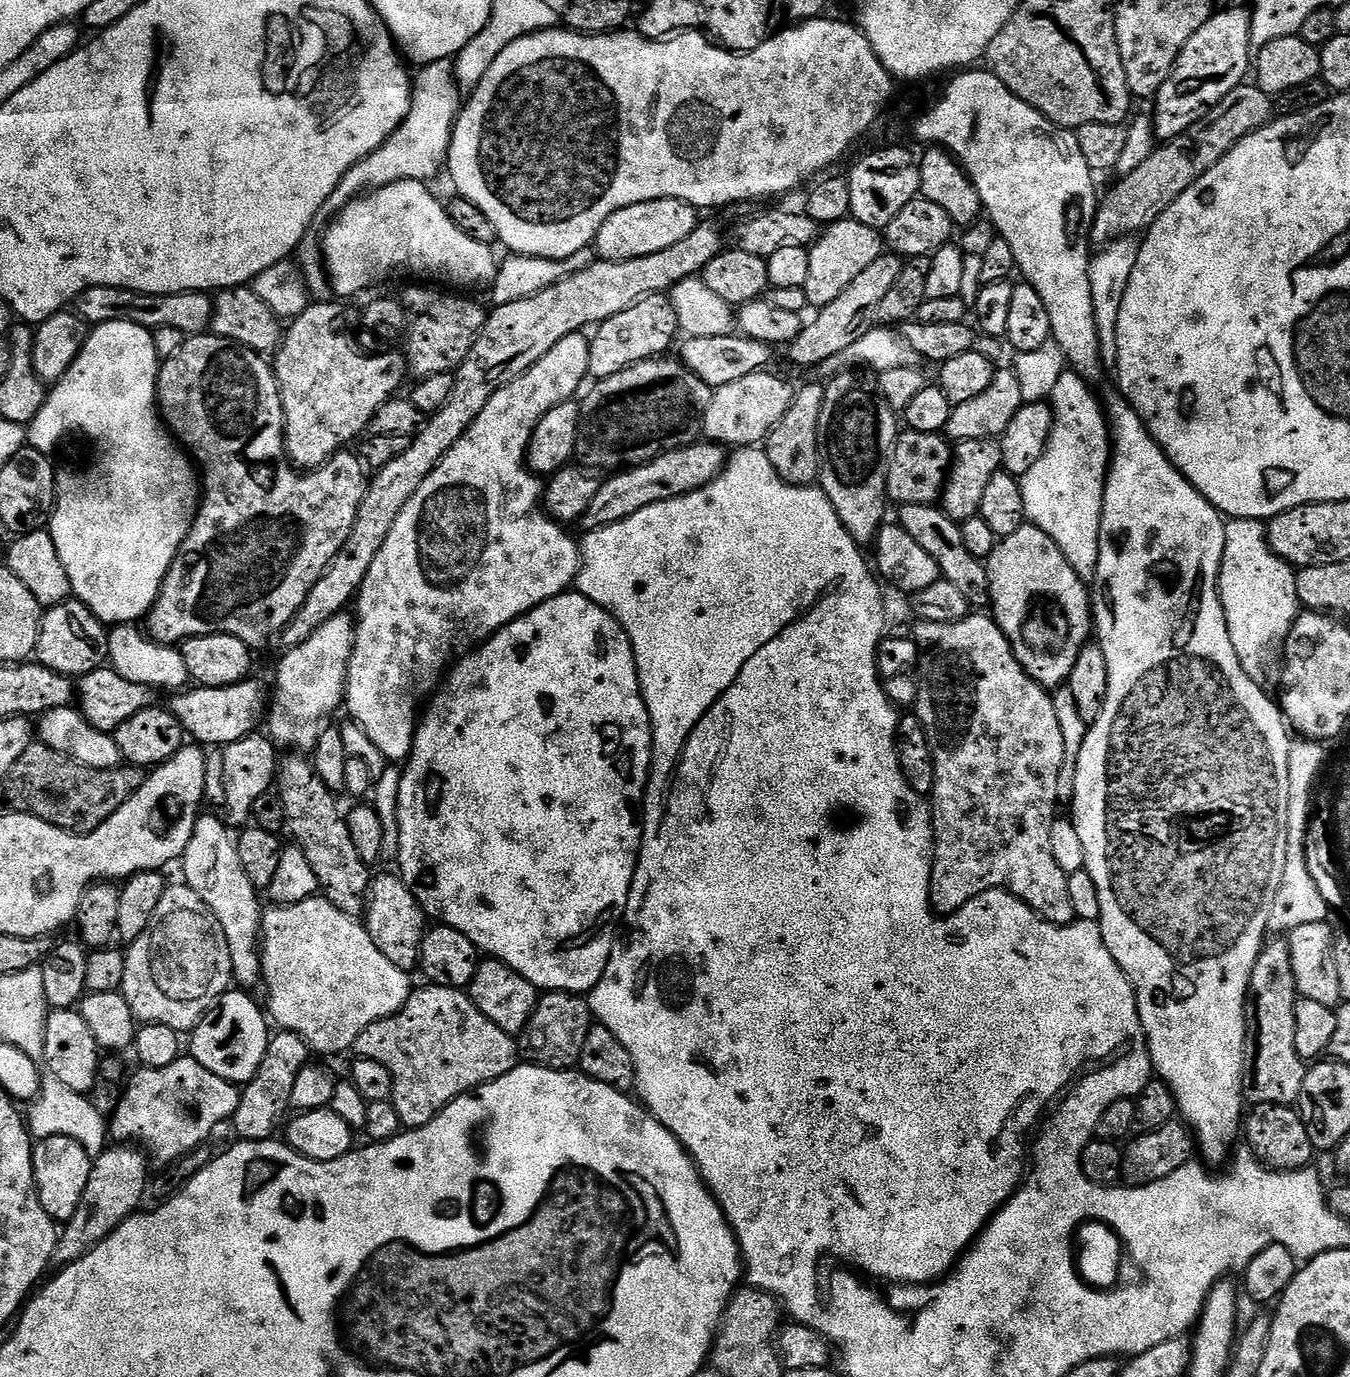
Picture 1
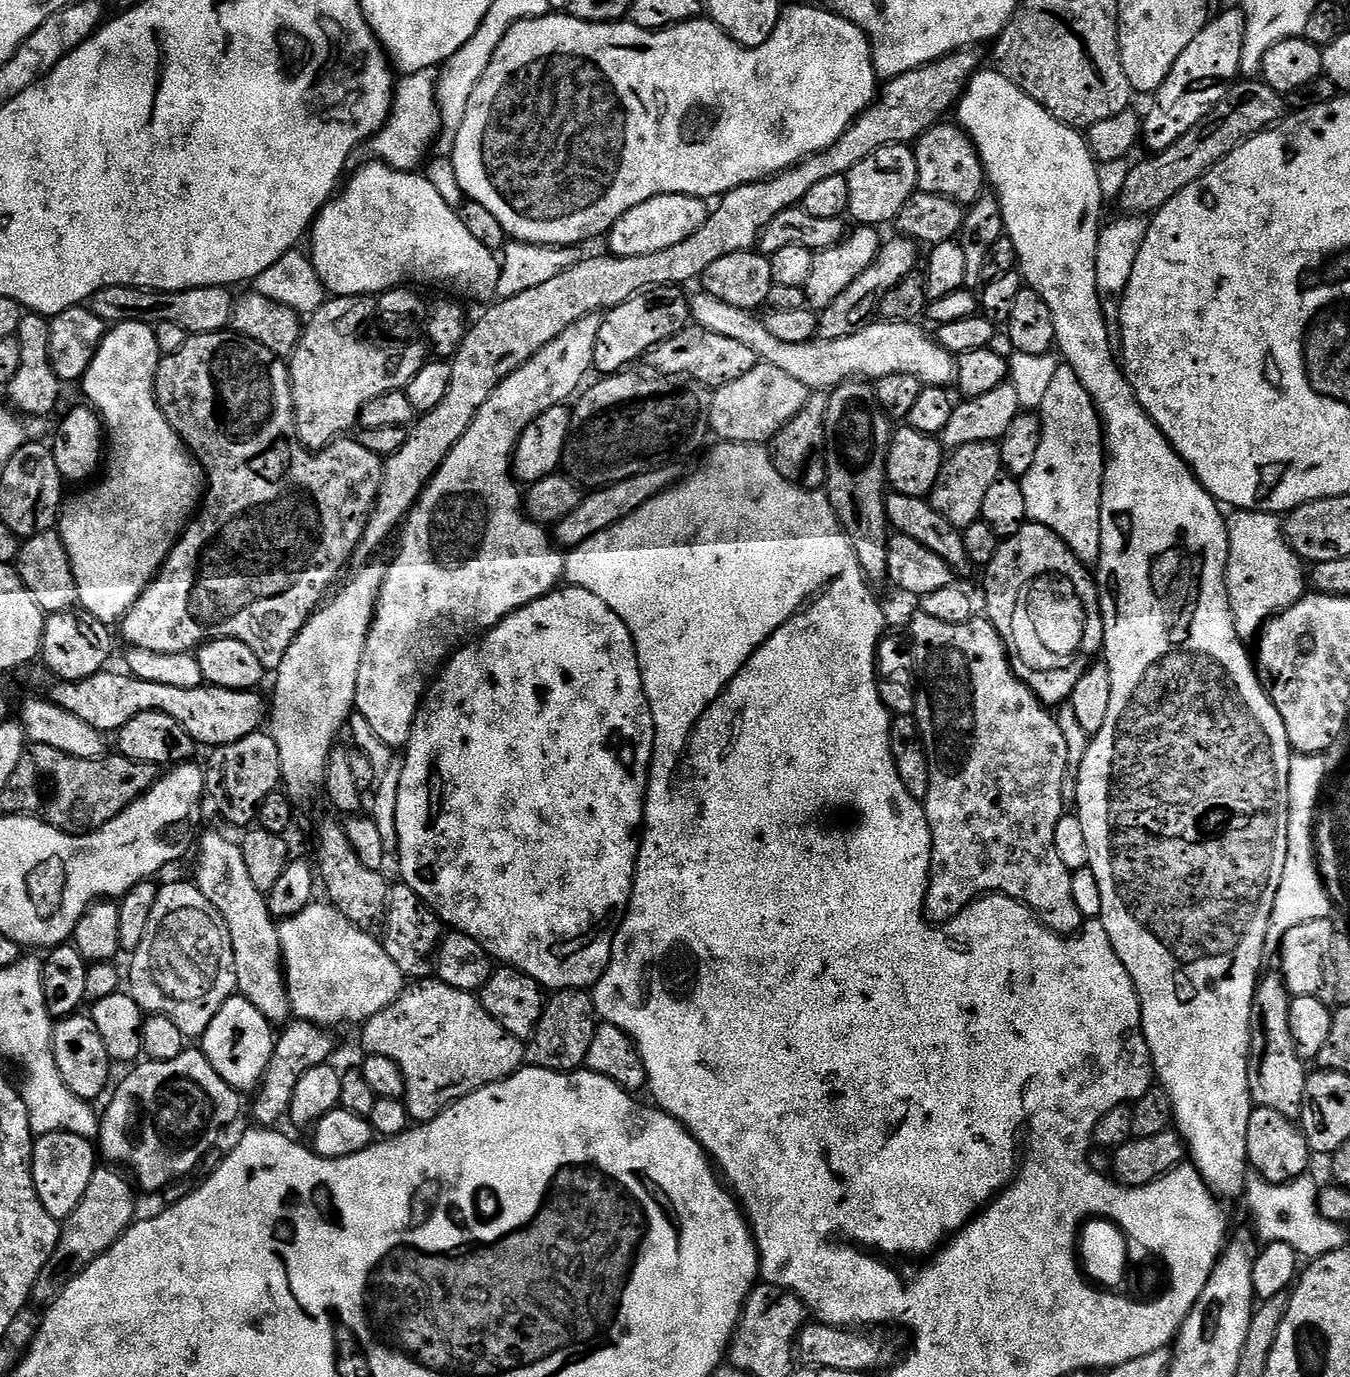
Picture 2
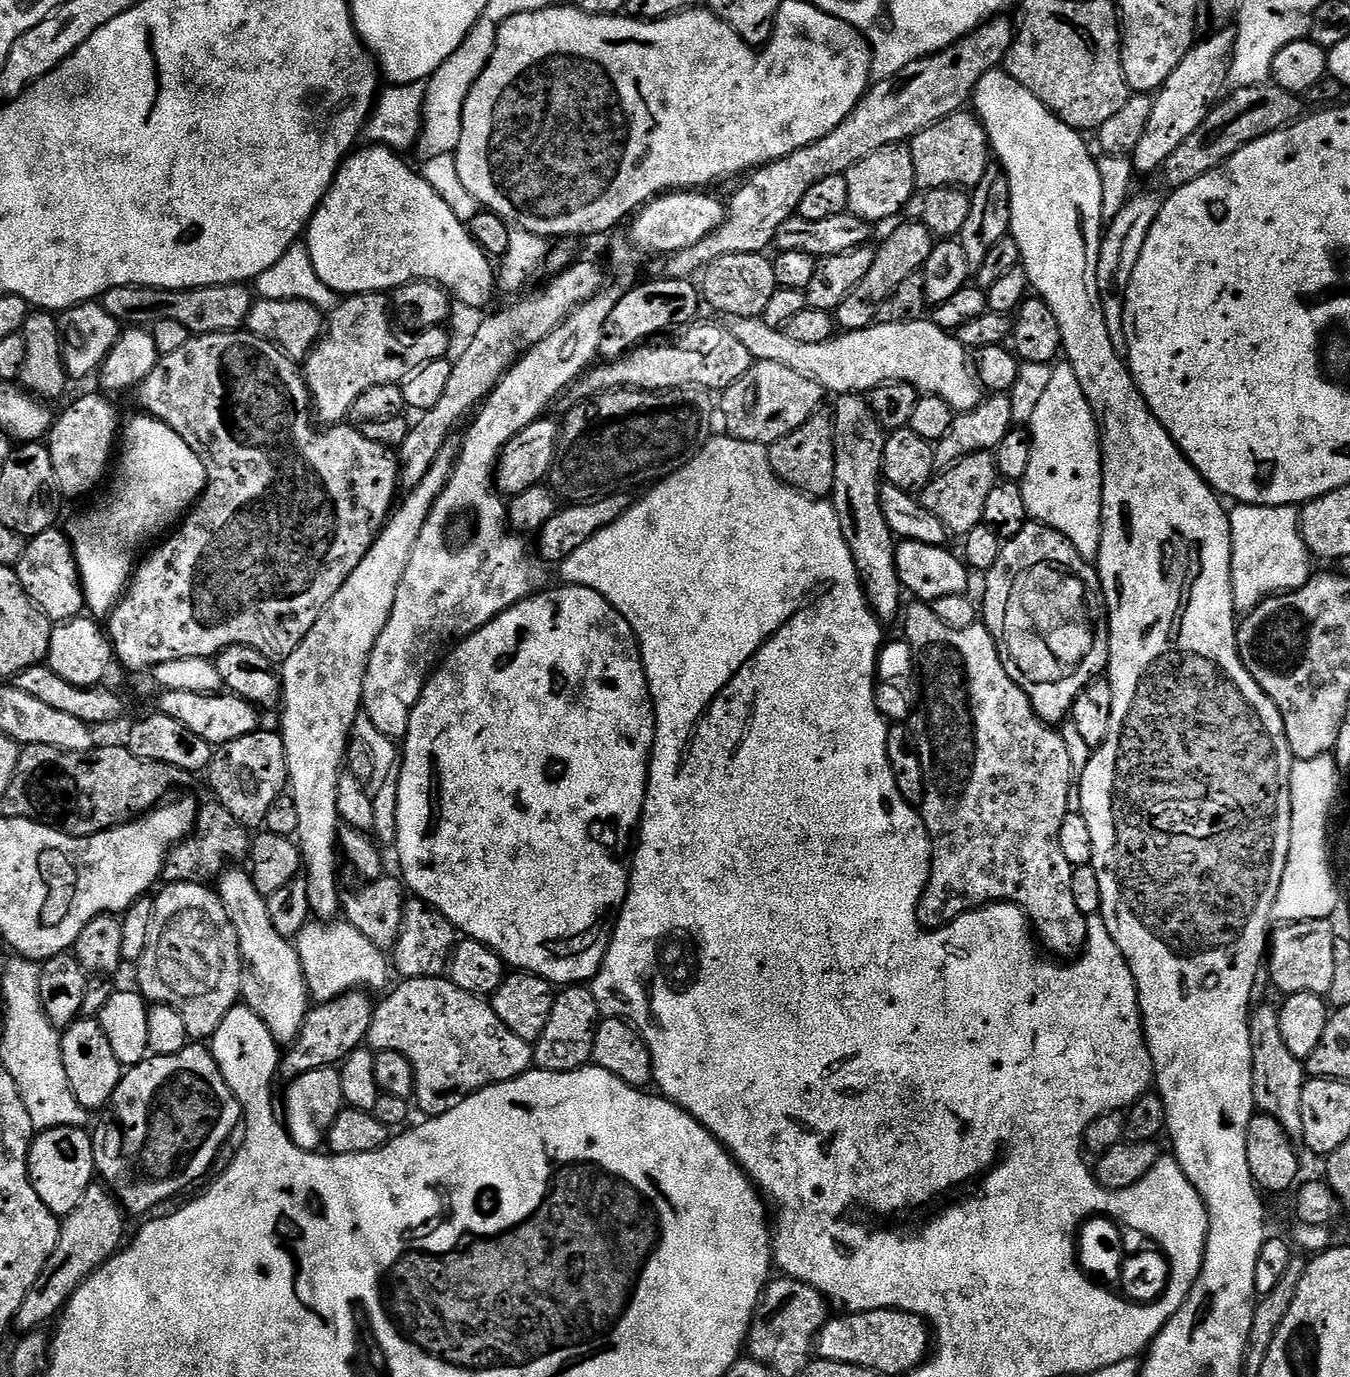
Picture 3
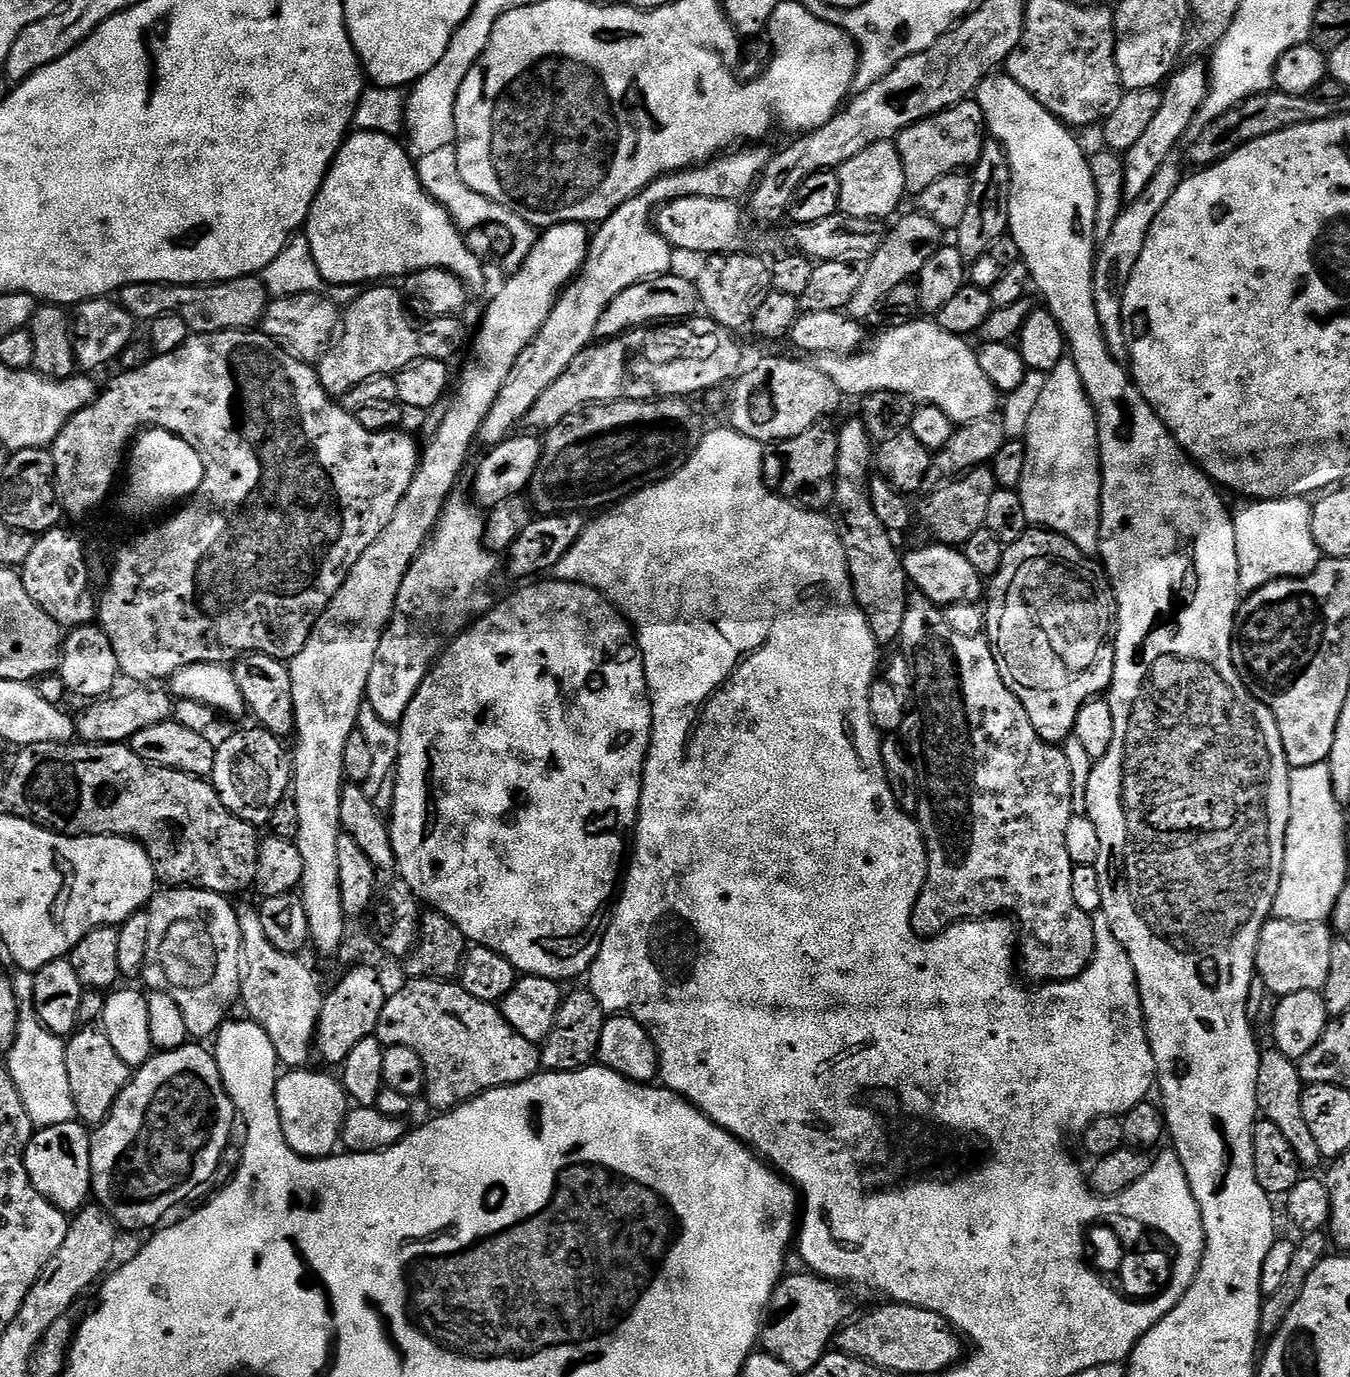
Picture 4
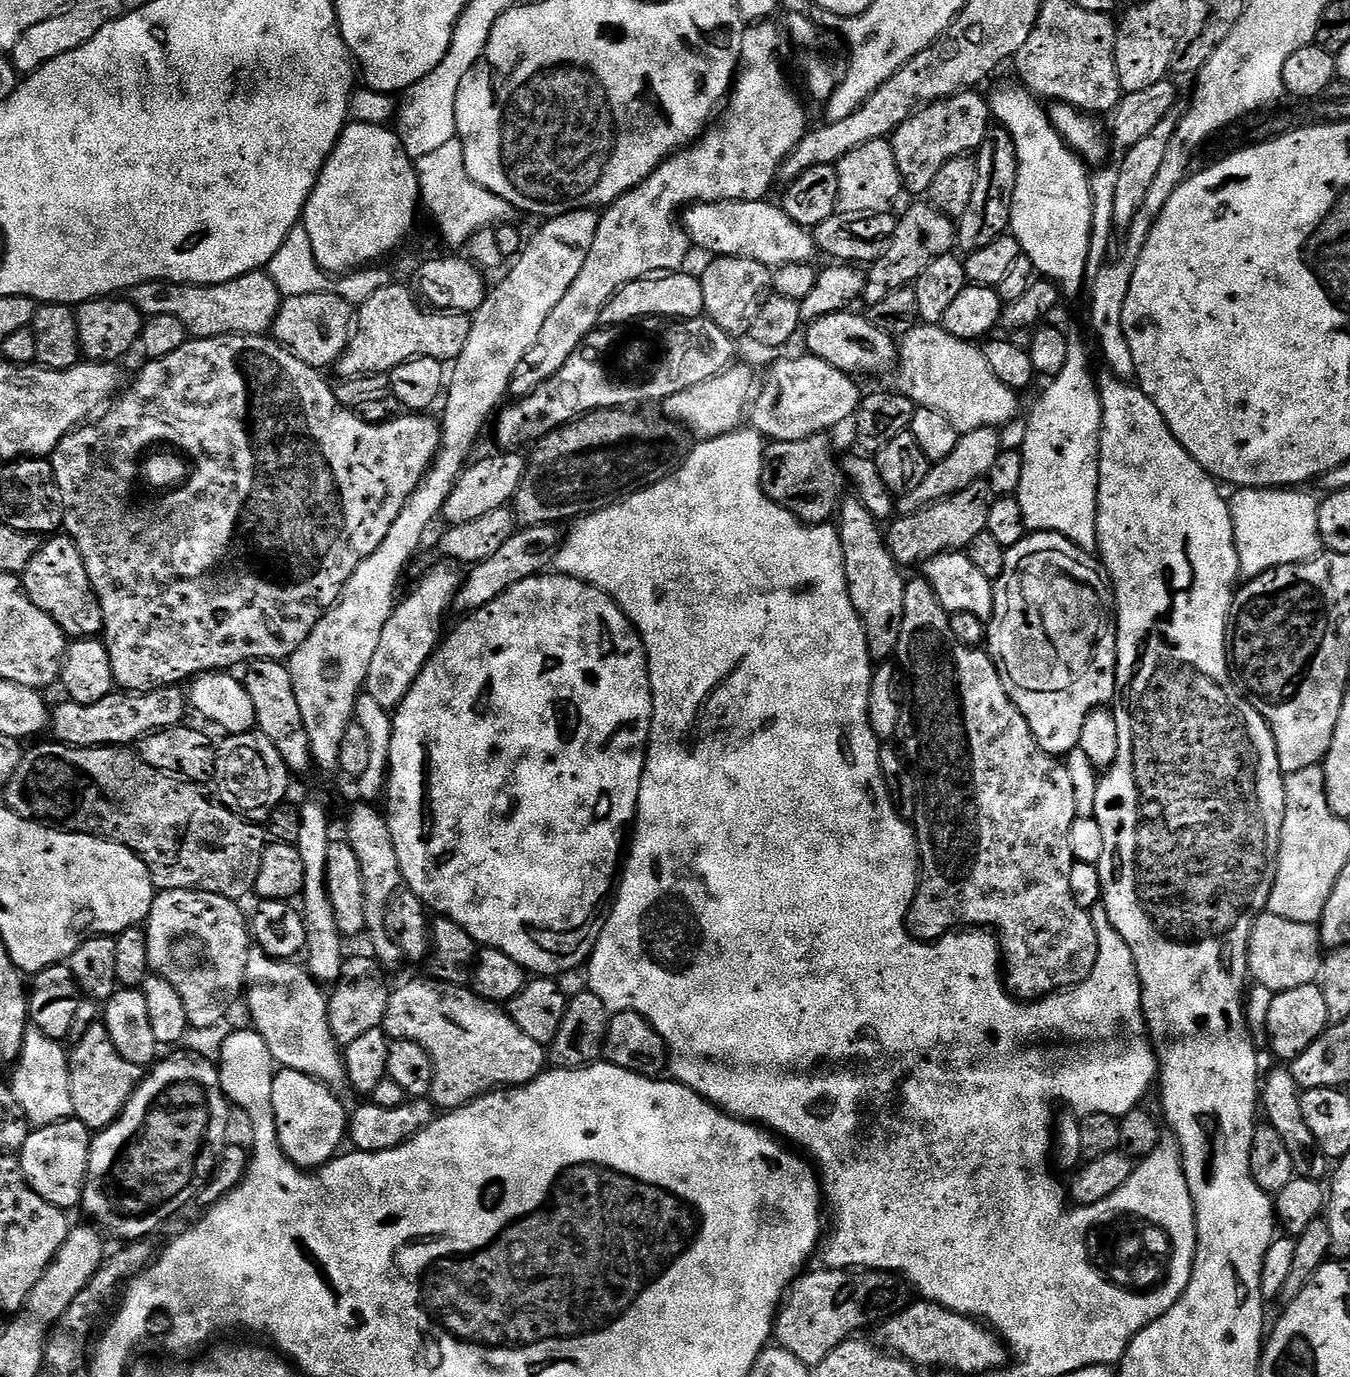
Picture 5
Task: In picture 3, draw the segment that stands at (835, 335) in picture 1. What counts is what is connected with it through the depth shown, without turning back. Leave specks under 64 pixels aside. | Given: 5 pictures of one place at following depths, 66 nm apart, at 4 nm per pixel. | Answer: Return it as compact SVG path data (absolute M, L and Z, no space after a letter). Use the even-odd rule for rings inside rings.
M903 223L878 244L874 266L870 266L866 278L862 278L862 282L854 286L854 290L844 299L842 306L836 308L834 320L839 327L841 324L844 332L861 332L863 328L872 327L876 323L878 306L883 300L890 298L890 294L894 294L894 290L898 290L900 283L906 282L906 278L917 275L923 269L926 258L930 258L930 250L934 243L932 232L921 224Z

